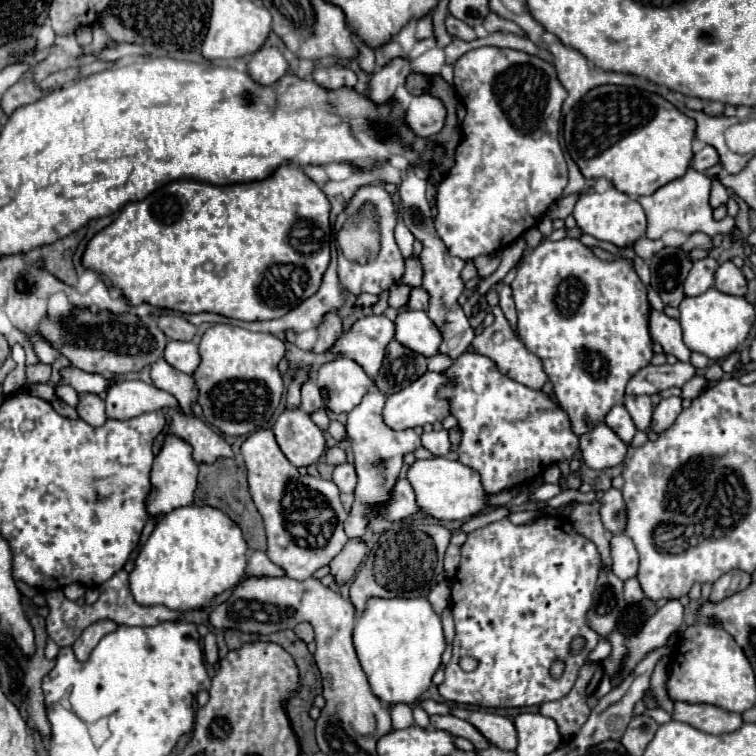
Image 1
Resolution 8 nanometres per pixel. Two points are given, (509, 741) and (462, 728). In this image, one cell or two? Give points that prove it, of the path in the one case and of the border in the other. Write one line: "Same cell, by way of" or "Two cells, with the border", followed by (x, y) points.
Two cells, with the border (449, 713), (462, 720), (466, 720), (466, 722), (470, 722), (491, 745)

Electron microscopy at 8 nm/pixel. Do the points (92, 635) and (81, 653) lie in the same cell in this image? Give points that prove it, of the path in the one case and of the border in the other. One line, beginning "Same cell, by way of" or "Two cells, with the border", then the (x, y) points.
Same cell, by way of (89, 643)

